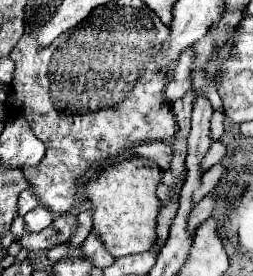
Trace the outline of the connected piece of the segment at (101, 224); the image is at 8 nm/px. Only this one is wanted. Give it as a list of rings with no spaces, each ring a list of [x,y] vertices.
[[[144,157],[126,159],[118,165],[106,167],[94,181],[86,185],[86,195],[94,209],[94,231],[106,243],[112,257],[150,251],[156,243],[156,217],[160,199],[156,189],[162,181],[162,169]]]

